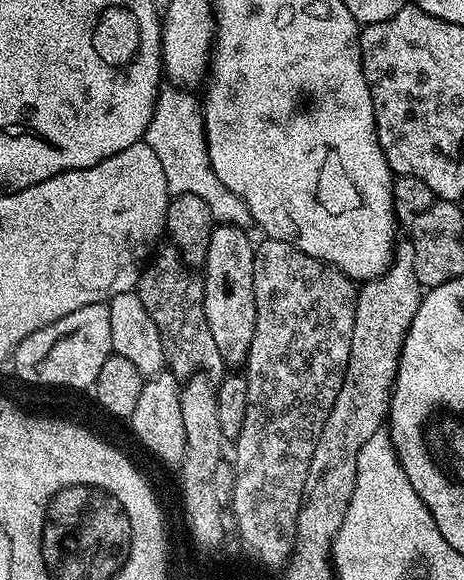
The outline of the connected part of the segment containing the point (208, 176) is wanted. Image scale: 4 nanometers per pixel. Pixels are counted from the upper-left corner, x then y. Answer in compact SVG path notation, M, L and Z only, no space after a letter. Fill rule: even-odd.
M165 85L158 90L157 104L153 106L153 116L145 130L144 142L149 144L155 157L159 157L159 165L163 165L167 185L174 196L194 194L200 200L207 201L212 218L218 224L252 228L251 209L247 209L244 201L231 193L231 189L215 177L215 169L211 169L209 147L205 144L203 103L189 91L192 90L181 85Z

